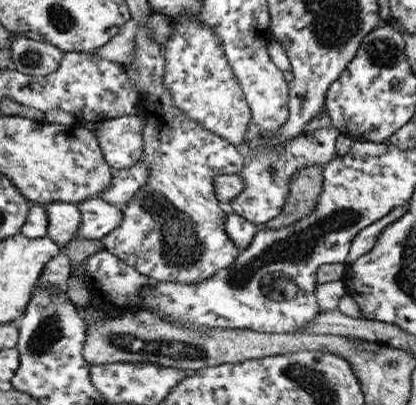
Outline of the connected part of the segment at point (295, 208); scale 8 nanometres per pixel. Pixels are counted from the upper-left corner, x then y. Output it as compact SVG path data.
M308 166L296 172L290 180L290 190L282 212L269 222L258 225L259 229L279 229L303 220L315 209L319 194L324 187L323 166Z

